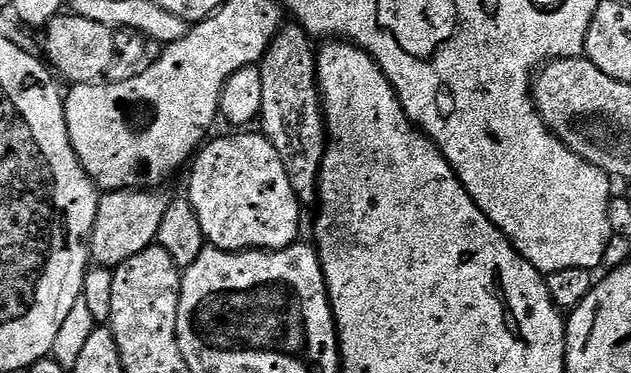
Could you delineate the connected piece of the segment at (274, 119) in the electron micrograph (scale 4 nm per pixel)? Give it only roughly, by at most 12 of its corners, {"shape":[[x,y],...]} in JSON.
{"shape":[[285,23],[258,65],[258,128],[301,205],[328,147],[313,37]]}

